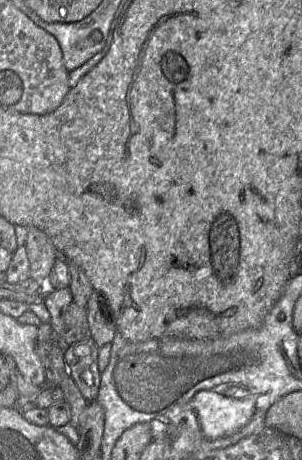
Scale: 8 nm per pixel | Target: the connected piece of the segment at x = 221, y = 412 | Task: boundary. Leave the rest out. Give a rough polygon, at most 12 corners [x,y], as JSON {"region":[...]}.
{"region":[[199,391],[191,400],[203,435],[229,436],[254,414],[250,399]]}

